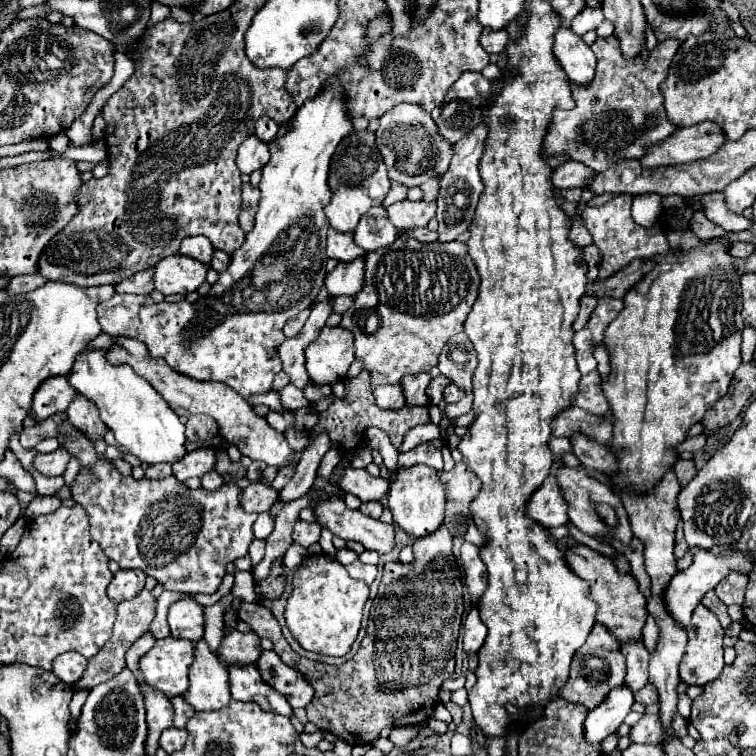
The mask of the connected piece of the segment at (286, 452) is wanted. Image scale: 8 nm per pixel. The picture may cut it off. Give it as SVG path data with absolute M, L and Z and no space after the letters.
M116 338L114 346L108 350L106 356L114 364L130 364L138 376L150 382L150 386L168 402L168 406L174 410L178 418L190 418L194 414L210 414L220 422L220 434L224 436L226 442L236 444L244 456L250 456L252 460L264 460L270 466L284 466L286 460L292 456L292 448L288 446L284 434L278 434L266 418L258 416L252 406L230 386L222 382L198 382L194 378L186 378L178 370L172 370L166 360L162 358L152 358L148 354L148 348L132 338Z

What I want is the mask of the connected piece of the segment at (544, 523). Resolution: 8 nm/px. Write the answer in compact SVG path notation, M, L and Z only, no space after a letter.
M548 476L542 486L530 496L526 504L526 516L542 528L562 526L568 522L568 506L554 476Z

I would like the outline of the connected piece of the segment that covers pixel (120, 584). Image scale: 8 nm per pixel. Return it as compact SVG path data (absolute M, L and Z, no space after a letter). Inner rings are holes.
M118 570L108 586L108 596L114 602L130 600L144 588L144 580L146 574L142 574L142 570Z

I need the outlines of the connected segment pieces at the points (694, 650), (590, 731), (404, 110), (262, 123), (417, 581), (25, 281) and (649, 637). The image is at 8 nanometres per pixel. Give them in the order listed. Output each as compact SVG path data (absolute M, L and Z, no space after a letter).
M698 604L686 632L688 632L688 646L686 646L686 654L682 656L682 662L680 662L680 680L686 682L688 686L692 686L692 684L704 686L704 684L716 680L724 668L724 658L722 658L724 628L720 626L718 618L706 606Z
M626 684L618 686L618 690L612 690L606 696L606 702L600 702L600 706L588 712L588 718L584 722L586 742L598 744L608 734L616 732L618 726L624 722L626 714L630 712L632 704L634 704L634 694Z
M400 102L380 118L380 126L376 130L376 144L388 168L390 180L396 180L408 188L420 186L426 180L444 174L454 154L452 144L446 142L442 134L438 134L438 126L432 120L430 112L422 110L422 106L412 102Z
M260 118L258 122L256 122L256 138L260 138L262 142L272 142L274 138L276 138L276 134L278 134L278 130L280 130L280 126L272 120L272 118Z
M442 524L434 534L418 538L414 542L414 562L412 564L400 564L400 562L386 562L384 576L378 588L376 598L372 600L370 618L366 636L360 644L360 650L352 660L348 660L342 666L328 666L320 664L308 658L298 656L286 638L282 636L282 630L272 616L272 612L264 604L250 604L242 602L238 616L242 622L246 622L260 638L270 638L274 642L276 654L282 658L284 664L296 668L306 678L308 670L308 684L314 688L314 698L306 706L308 722L316 724L320 730L336 734L340 740L356 746L356 744L370 744L380 736L380 730L384 726L412 726L416 722L422 722L430 718L434 706L438 704L438 692L444 680L450 678L454 672L454 652L456 652L456 638L460 632L462 622L462 578L460 568L456 564L456 558L452 554L452 540L454 536L450 530Z
M26 274L26 276L14 276L12 280L10 280L10 284L6 286L6 292L8 294L20 294L20 292L32 292L32 290L36 290L36 288L40 288L40 286L44 286L48 280L46 278L42 278L40 274Z
M648 616L646 626L644 626L644 630L642 630L642 640L644 640L646 650L652 652L654 646L656 646L656 640L658 640L658 626L656 626L654 618L650 618L650 616Z

